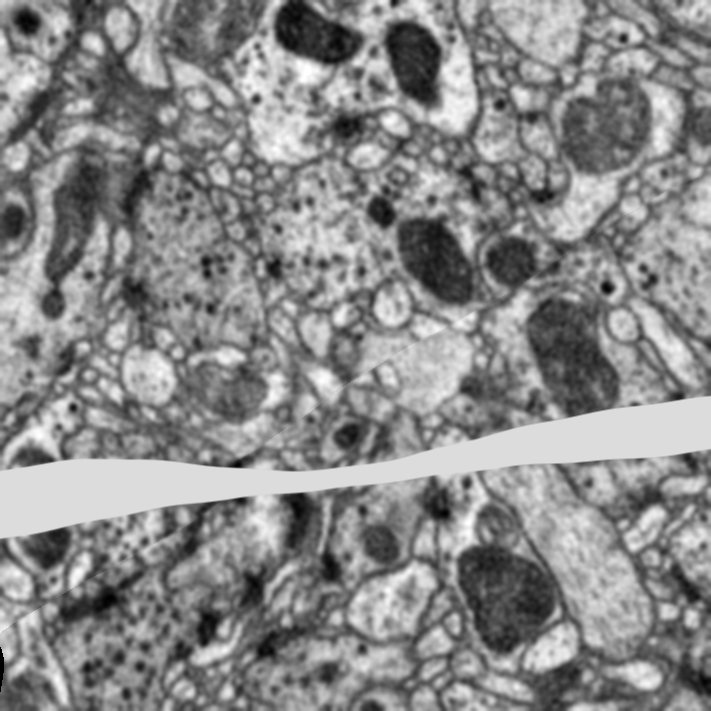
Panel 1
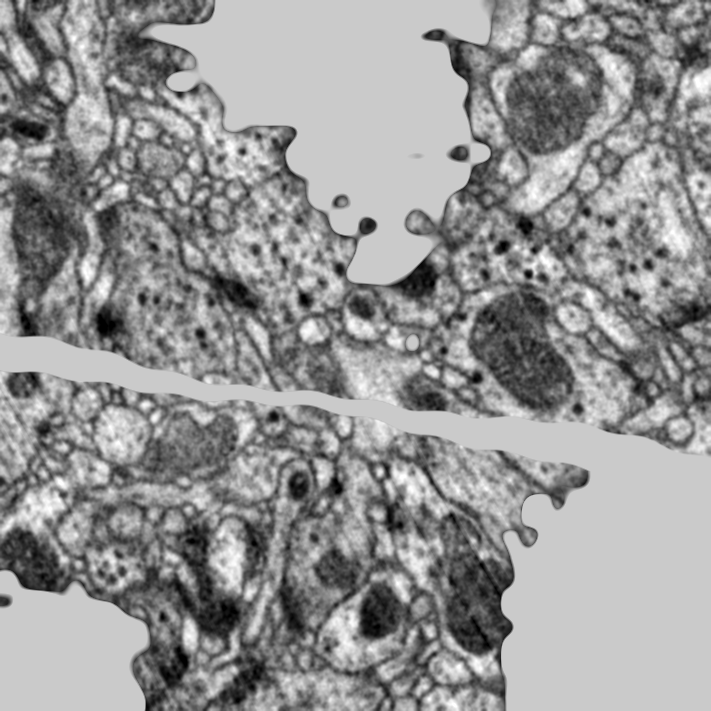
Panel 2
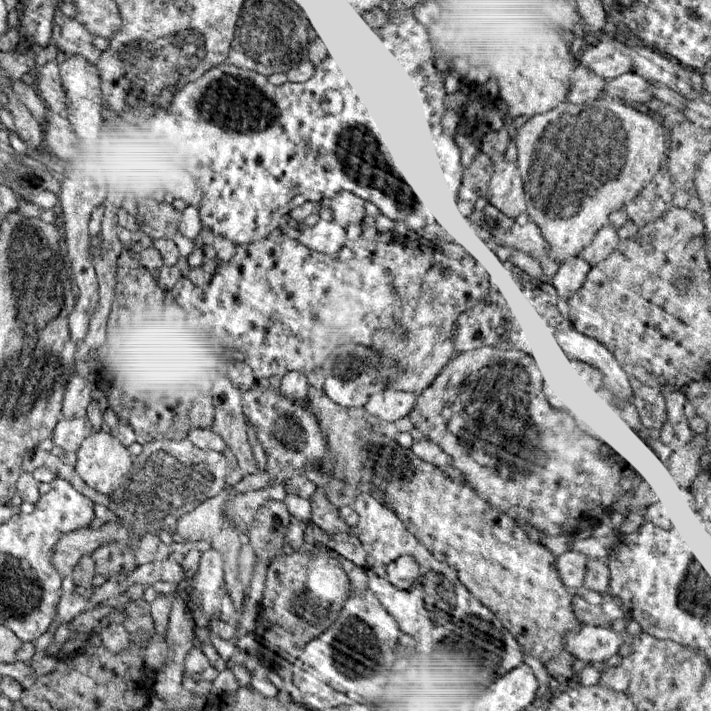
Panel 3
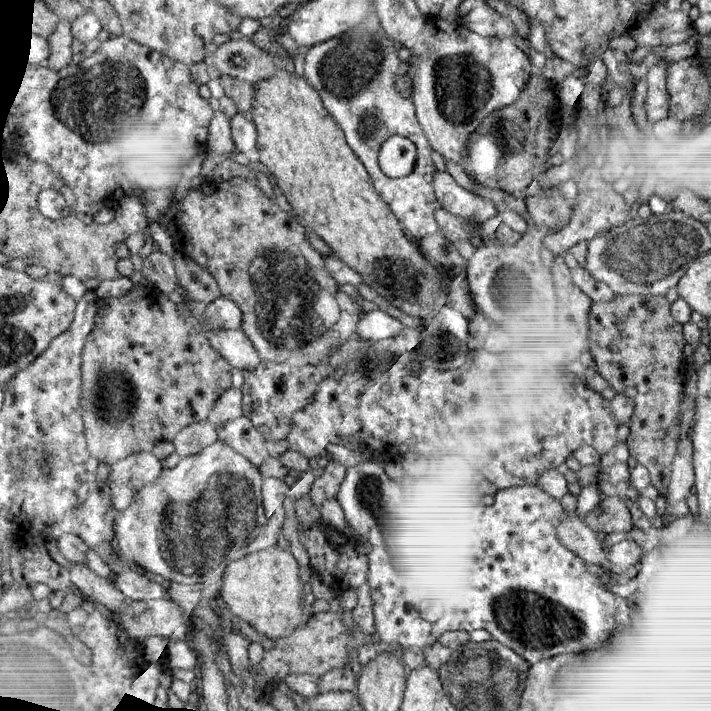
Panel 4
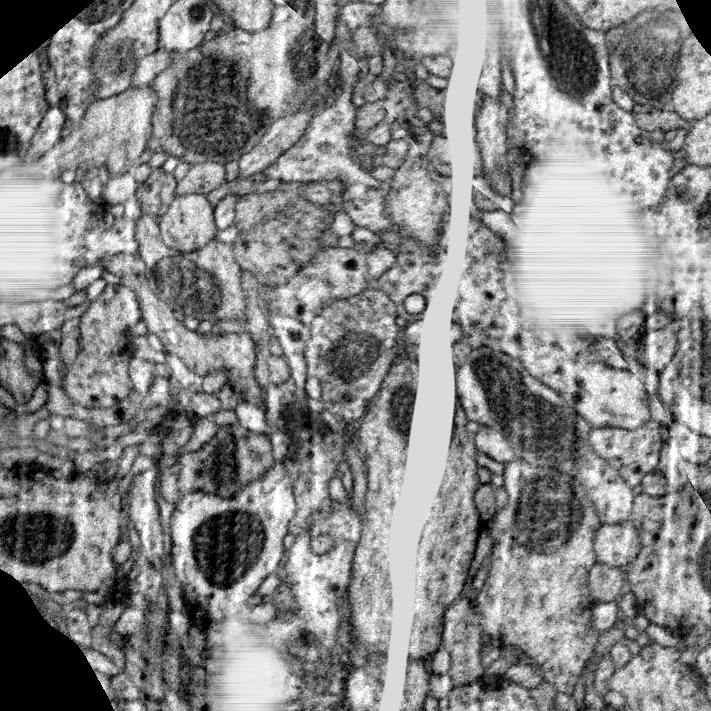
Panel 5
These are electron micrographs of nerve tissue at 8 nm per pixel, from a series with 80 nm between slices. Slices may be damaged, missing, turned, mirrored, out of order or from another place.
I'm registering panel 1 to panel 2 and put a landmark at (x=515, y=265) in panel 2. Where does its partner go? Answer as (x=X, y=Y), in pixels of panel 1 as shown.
(x=577, y=265)

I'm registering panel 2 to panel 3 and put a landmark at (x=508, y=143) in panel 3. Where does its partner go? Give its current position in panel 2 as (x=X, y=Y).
(x=485, y=84)

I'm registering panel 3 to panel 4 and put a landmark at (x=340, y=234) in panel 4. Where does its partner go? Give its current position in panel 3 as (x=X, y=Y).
(x=450, y=494)

